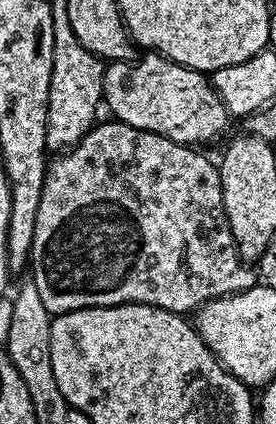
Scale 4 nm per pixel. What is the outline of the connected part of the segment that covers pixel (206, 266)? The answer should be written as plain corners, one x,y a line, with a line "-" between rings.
104,121
98,122
94,125
85,136
73,147
68,148
64,153
58,154
57,159
48,164
45,168
45,180
43,181
43,189
41,196
39,197
39,213
35,213
35,237
31,241
31,249
29,250
29,262
28,266
33,267
33,275
31,275
31,281
35,285
35,289
39,289
39,297
43,301
43,305
47,305
50,316
56,317
58,315
66,315
69,311
78,311
79,309
87,309
88,307
114,307
120,303
146,303
152,307
162,307
168,311
175,311
178,313
193,313
197,308
203,306
207,301
212,299
218,299
224,295
234,295
240,291
246,291
251,289
255,285
255,271
252,266
243,265
241,254
237,251
237,246
233,240
233,234
229,228
229,222
225,216
225,210
223,209
223,193
221,192
221,173
216,162
213,163
204,155
204,150
198,149
196,146
188,143
176,143
172,137
168,135
160,135
159,133
151,133
150,131
144,131
143,129
135,129
131,125
126,123
118,123
116,121

